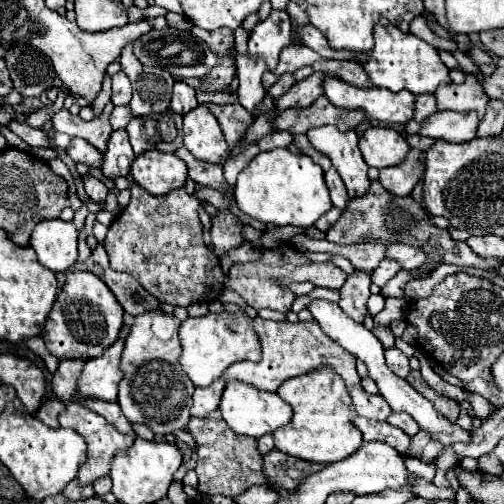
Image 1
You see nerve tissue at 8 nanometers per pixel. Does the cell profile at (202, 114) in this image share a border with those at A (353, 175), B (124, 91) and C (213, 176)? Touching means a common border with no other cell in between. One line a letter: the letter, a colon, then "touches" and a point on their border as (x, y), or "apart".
A: apart
B: apart
C: touches (199, 159)

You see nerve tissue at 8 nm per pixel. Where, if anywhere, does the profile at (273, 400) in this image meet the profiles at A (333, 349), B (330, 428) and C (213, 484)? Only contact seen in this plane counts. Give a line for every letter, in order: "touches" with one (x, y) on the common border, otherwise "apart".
A: touches (252, 385)
B: touches (291, 408)
C: touches (231, 428)

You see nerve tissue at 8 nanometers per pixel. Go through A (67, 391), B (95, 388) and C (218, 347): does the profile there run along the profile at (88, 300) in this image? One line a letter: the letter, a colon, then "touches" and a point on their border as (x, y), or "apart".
A: touches (72, 359)
B: touches (103, 351)
C: apart

